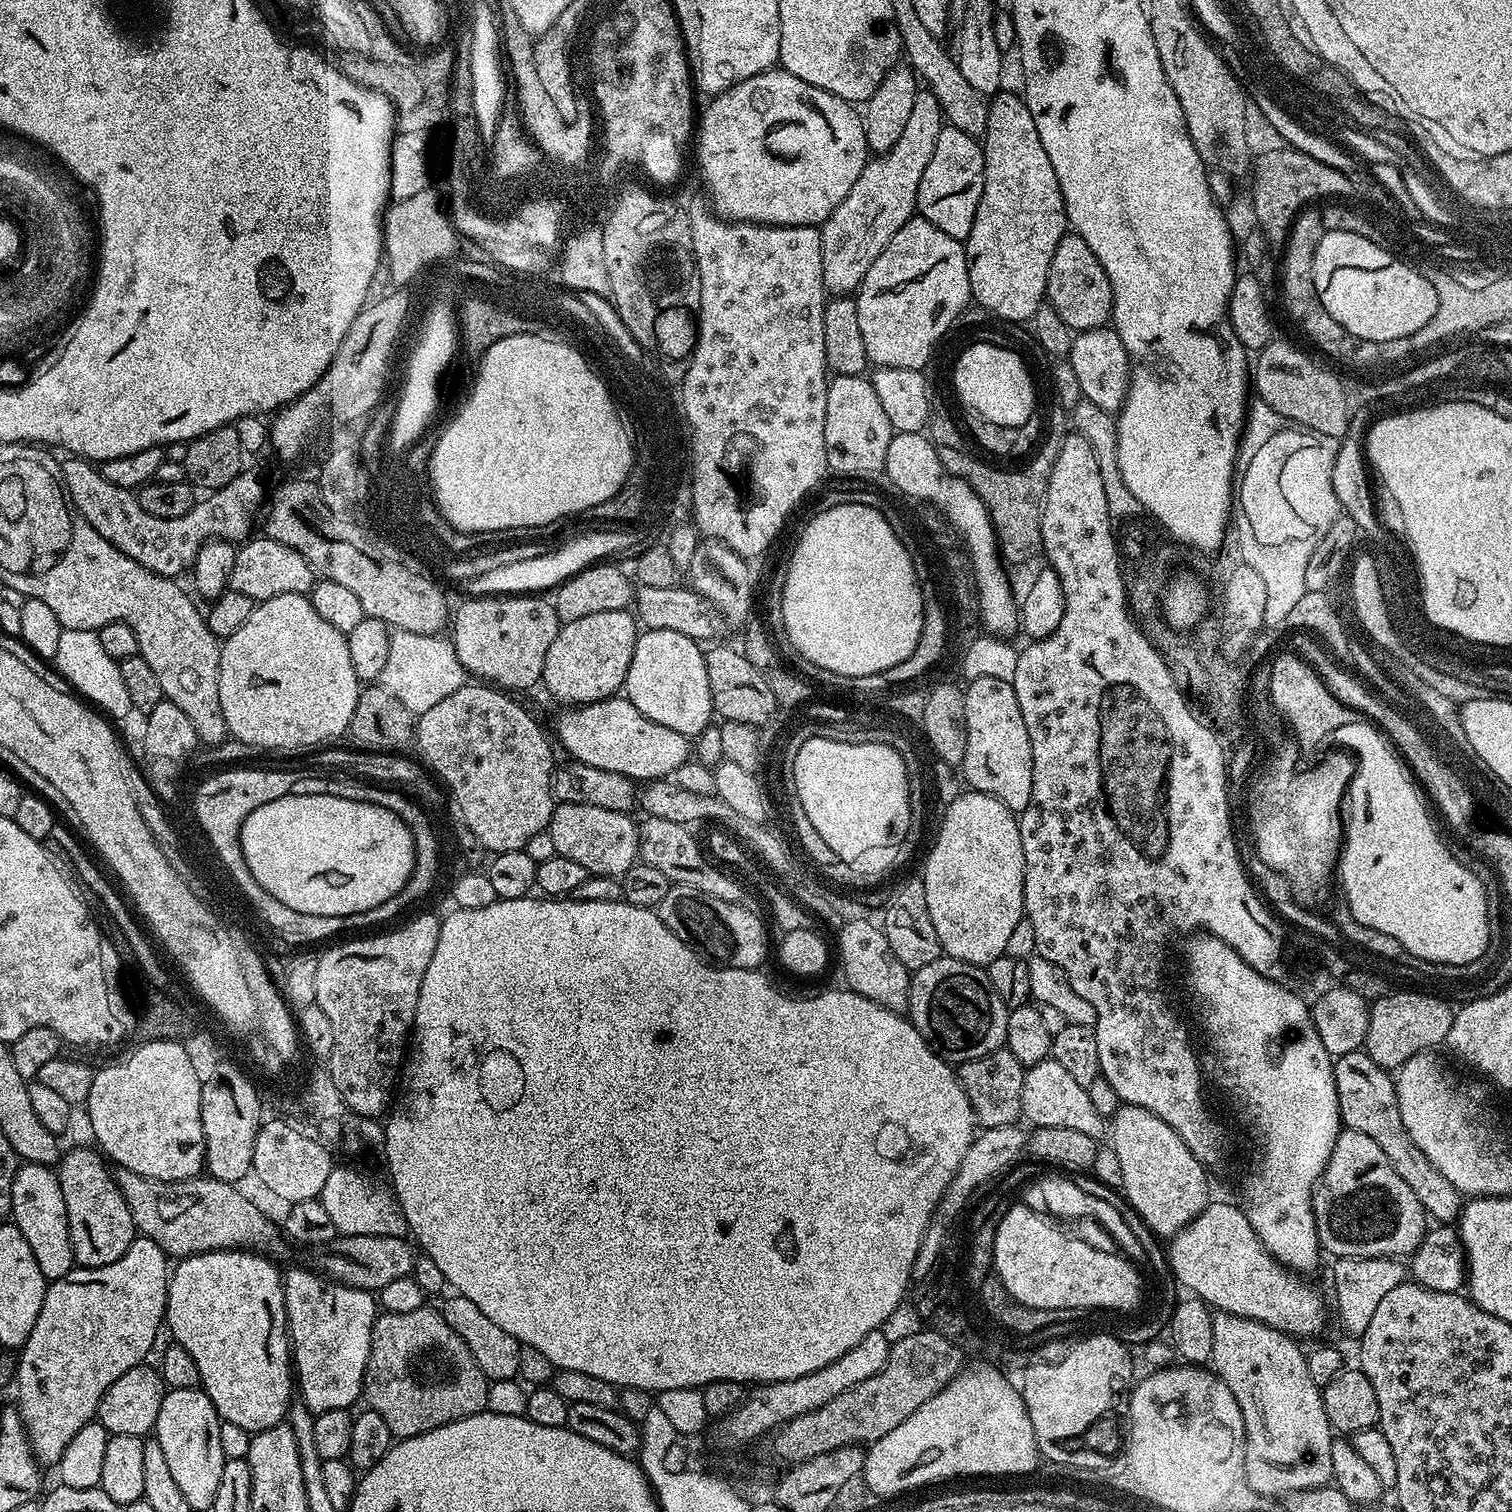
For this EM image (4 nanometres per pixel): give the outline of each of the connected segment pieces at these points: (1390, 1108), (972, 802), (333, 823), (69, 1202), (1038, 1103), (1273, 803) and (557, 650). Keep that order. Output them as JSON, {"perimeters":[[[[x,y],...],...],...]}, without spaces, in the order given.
{"perimeters":[[[[1361,1050],[1342,1054],[1335,1057],[1332,1065],[1334,1074],[1334,1086],[1338,1094],[1338,1110],[1340,1111],[1340,1122],[1344,1128],[1358,1130],[1358,1134],[1366,1134],[1378,1142],[1382,1154],[1390,1158],[1390,1166],[1414,1190],[1418,1202],[1422,1202],[1425,1213],[1433,1221],[1448,1226],[1459,1221],[1462,1207],[1462,1194],[1414,1146],[1414,1138],[1406,1134],[1406,1126],[1402,1126],[1402,1110],[1398,1110],[1398,1094],[1393,1077],[1385,1069],[1380,1068],[1368,1057],[1368,1053]]],[[[961,791],[960,796],[949,803],[947,819],[940,843],[931,841],[928,862],[922,879],[926,890],[926,907],[930,909],[930,922],[938,933],[943,955],[953,956],[967,964],[987,966],[994,958],[1004,955],[1006,942],[1014,926],[1024,915],[1024,855],[1020,837],[1020,821],[998,798],[990,794]]],[[[298,794],[276,798],[246,818],[239,838],[246,865],[259,886],[302,914],[362,914],[397,896],[416,869],[416,840],[406,822],[402,822],[398,814],[369,800],[338,798],[330,794]]],[[[95,1147],[92,1148],[72,1148],[69,1152],[67,1149],[58,1161],[70,1242],[76,1264],[82,1268],[97,1268],[118,1262],[138,1235],[130,1206],[116,1185],[113,1169],[106,1163],[105,1157]]],[[[1054,1059],[1038,1062],[1027,1069],[1022,1082],[1022,1098],[1020,1099],[1020,1115],[1032,1123],[1033,1129],[1065,1128],[1079,1130],[1081,1134],[1090,1134],[1097,1142],[1106,1136],[1106,1118],[1094,1110],[1094,1102],[1090,1102],[1088,1089],[1078,1086],[1078,1082],[1067,1070],[1058,1066]]],[[[1276,748],[1272,752],[1272,757],[1268,760],[1268,768],[1264,768],[1260,773],[1253,775],[1250,780],[1250,788],[1252,784],[1252,836],[1256,839],[1254,851],[1261,856],[1262,862],[1278,871],[1278,873],[1286,878],[1286,882],[1290,882],[1290,890],[1292,891],[1292,899],[1296,901],[1299,907],[1307,908],[1309,910],[1319,909],[1320,899],[1328,892],[1328,883],[1333,883],[1334,873],[1338,868],[1338,861],[1342,851],[1342,837],[1344,834],[1344,826],[1342,823],[1342,805],[1346,799],[1348,791],[1348,783],[1352,781],[1352,777],[1356,774],[1356,761],[1347,751],[1339,750],[1340,752],[1329,751],[1326,754],[1326,766],[1322,766],[1320,759],[1315,761],[1316,770],[1308,776],[1304,774],[1304,766],[1299,763],[1296,764],[1296,756],[1288,748]]],[[[610,610],[606,614],[590,614],[578,622],[561,624],[550,651],[546,654],[542,688],[564,706],[593,704],[615,696],[623,689],[630,670],[630,658],[638,635],[638,621],[631,611]]]]}

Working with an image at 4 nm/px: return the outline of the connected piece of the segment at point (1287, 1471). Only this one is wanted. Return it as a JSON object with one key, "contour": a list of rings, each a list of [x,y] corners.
{"contour":[[[1216,1312],[1212,1318],[1214,1326],[1214,1350],[1212,1351],[1212,1359],[1210,1368],[1213,1372],[1220,1376],[1222,1382],[1230,1388],[1234,1399],[1238,1402],[1238,1407],[1242,1412],[1242,1422],[1245,1423],[1245,1470],[1246,1481],[1249,1482],[1251,1490],[1254,1490],[1260,1496],[1271,1498],[1283,1498],[1289,1496],[1291,1492],[1301,1492],[1302,1490],[1310,1490],[1311,1488],[1323,1488],[1332,1480],[1332,1467],[1330,1466],[1330,1450],[1332,1449],[1332,1441],[1334,1433],[1331,1426],[1328,1425],[1326,1418],[1326,1410],[1322,1406],[1322,1391],[1318,1386],[1314,1386],[1314,1382],[1310,1378],[1310,1370],[1308,1369],[1308,1357],[1305,1349],[1300,1349],[1295,1339],[1286,1332],[1279,1332],[1270,1326],[1266,1326],[1257,1320],[1250,1318],[1242,1318],[1238,1314],[1230,1314],[1229,1312]]]}

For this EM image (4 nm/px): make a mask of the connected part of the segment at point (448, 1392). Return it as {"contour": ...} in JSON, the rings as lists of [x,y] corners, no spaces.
{"contour":[[[425,1306],[407,1314],[377,1315],[362,1396],[365,1401],[368,1399],[371,1411],[382,1414],[393,1437],[426,1434],[485,1411],[489,1383],[478,1370],[478,1362],[474,1362],[466,1342],[450,1330],[437,1309],[435,1312]]]}

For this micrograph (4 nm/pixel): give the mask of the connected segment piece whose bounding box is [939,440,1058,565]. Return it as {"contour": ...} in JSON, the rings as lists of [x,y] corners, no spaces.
{"contour":[[[1056,440],[1044,448],[1044,456],[1032,464],[1028,472],[1017,467],[1012,472],[1003,472],[1000,468],[991,468],[980,460],[975,460],[968,452],[959,452],[956,448],[939,449],[940,461],[944,469],[952,476],[965,480],[980,496],[980,501],[992,519],[996,531],[996,543],[1000,545],[1000,555],[1009,565],[1024,564],[1037,555],[1041,555],[1044,539],[1042,538],[1042,510],[1044,495],[1048,489],[1048,479],[1054,462],[1058,458]]]}

